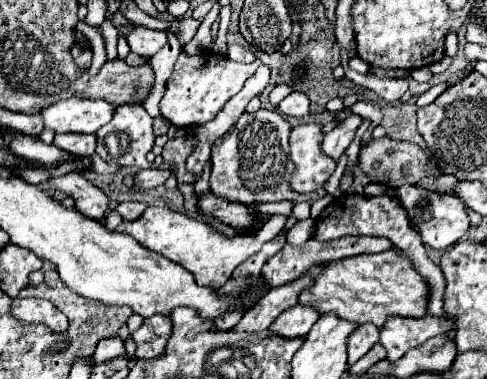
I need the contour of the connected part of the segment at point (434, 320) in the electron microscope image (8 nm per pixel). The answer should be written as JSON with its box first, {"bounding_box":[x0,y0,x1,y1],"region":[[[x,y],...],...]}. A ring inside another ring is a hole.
{"bounding_box":[381,315,453,361],"region":[[[427,315],[425,319],[403,319],[393,317],[381,329],[381,345],[387,349],[387,359],[397,361],[409,349],[419,347],[427,339],[451,331],[453,319],[449,317],[433,317]]]}

